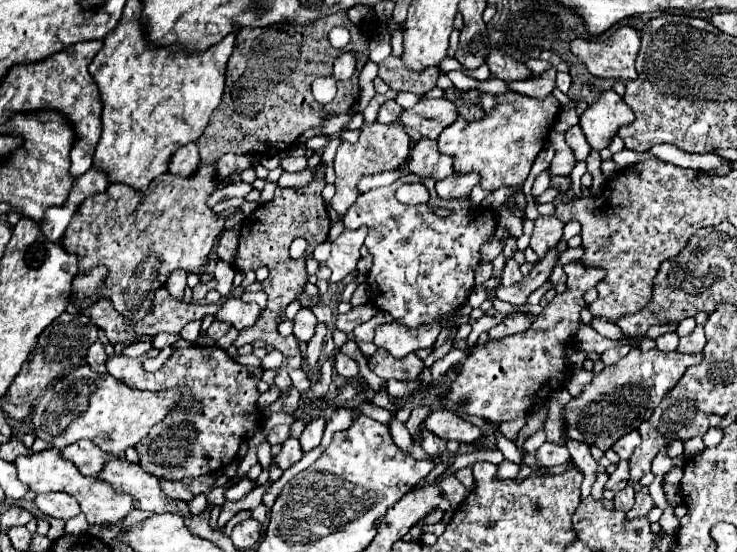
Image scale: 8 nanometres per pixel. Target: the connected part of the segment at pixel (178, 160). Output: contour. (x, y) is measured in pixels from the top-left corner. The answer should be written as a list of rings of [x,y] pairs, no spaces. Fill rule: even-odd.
[[[191,142],[191,144],[185,144],[183,148],[179,148],[173,158],[171,158],[171,164],[169,164],[169,172],[171,174],[177,174],[181,178],[189,178],[189,174],[195,174],[197,166],[199,166],[199,152],[197,152],[197,146]]]

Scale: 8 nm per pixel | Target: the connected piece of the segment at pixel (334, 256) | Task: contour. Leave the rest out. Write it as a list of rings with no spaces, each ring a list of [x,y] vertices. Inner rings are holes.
[[[367,228],[359,230],[343,230],[341,236],[331,244],[331,256],[325,262],[327,268],[331,268],[331,282],[341,282],[351,270],[357,268],[357,262],[361,258],[359,250],[363,246],[363,240],[367,236]]]

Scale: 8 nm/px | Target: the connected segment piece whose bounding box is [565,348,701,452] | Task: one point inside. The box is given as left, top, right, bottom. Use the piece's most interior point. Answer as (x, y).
(620, 397)

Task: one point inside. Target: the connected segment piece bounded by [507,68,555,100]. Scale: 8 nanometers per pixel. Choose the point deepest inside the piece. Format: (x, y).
(539, 86)

